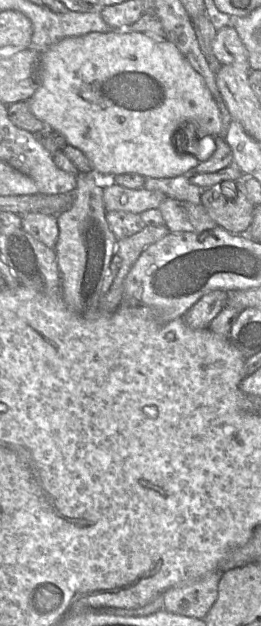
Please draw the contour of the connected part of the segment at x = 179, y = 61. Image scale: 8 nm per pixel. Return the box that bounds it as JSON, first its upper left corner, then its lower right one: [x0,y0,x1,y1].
[27,25,224,179]

